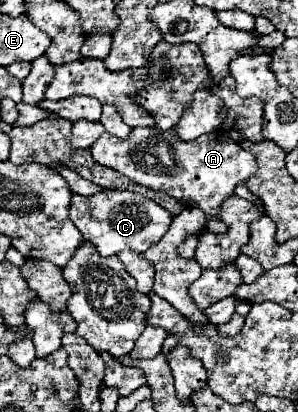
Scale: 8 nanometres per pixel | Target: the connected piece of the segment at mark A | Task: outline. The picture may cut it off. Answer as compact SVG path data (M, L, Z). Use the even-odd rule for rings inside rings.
M134 127L126 139L104 133L92 145L92 157L94 161L130 177L138 185L166 191L184 207L198 207L206 215L216 217L220 213L220 205L230 195L234 195L234 187L254 175L256 157L250 151L242 149L236 141L230 141L230 137L222 137L220 131L202 135L196 141L182 141L174 129L176 127L170 127L166 131L154 127ZM164 143L170 147L172 157L162 159L158 155L158 147Z

